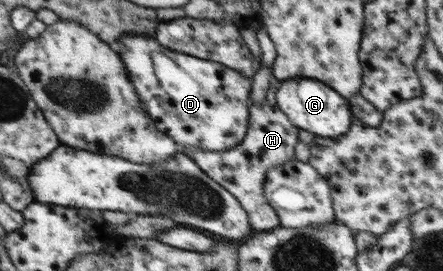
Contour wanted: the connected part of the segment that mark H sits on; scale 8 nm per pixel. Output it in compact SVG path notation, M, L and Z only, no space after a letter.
M264 99L258 104L248 104L248 130L239 145L219 152L194 148L189 156L213 182L220 183L229 194L236 197L237 202L248 213L253 231L271 230L279 225L279 220L265 197L264 178L269 169L294 158L298 134L299 127L284 112L267 106Z

